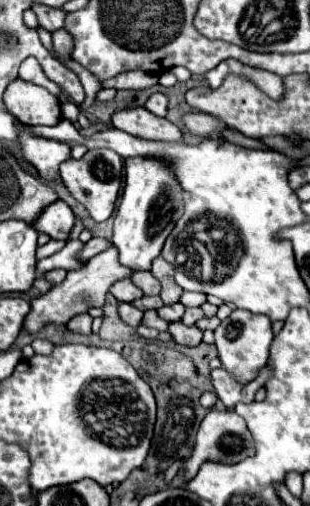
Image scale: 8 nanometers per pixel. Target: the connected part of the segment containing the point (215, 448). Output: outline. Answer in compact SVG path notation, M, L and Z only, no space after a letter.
M211 409L199 425L197 439L195 439L195 451L191 453L191 457L185 463L185 479L195 477L201 463L205 463L207 459L223 461L223 463L237 463L237 461L243 461L245 457L251 457L253 451L255 451L255 443L253 443L253 437L251 437L251 431L245 419L231 411Z

